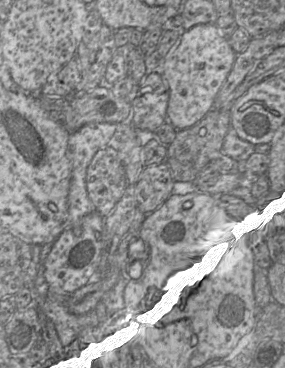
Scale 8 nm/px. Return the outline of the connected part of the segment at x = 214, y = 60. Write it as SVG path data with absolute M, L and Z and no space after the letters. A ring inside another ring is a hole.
M215 23L181 32L176 48L167 54L164 75L169 85L168 121L177 130L197 126L213 109L216 97L234 67L236 52Z

